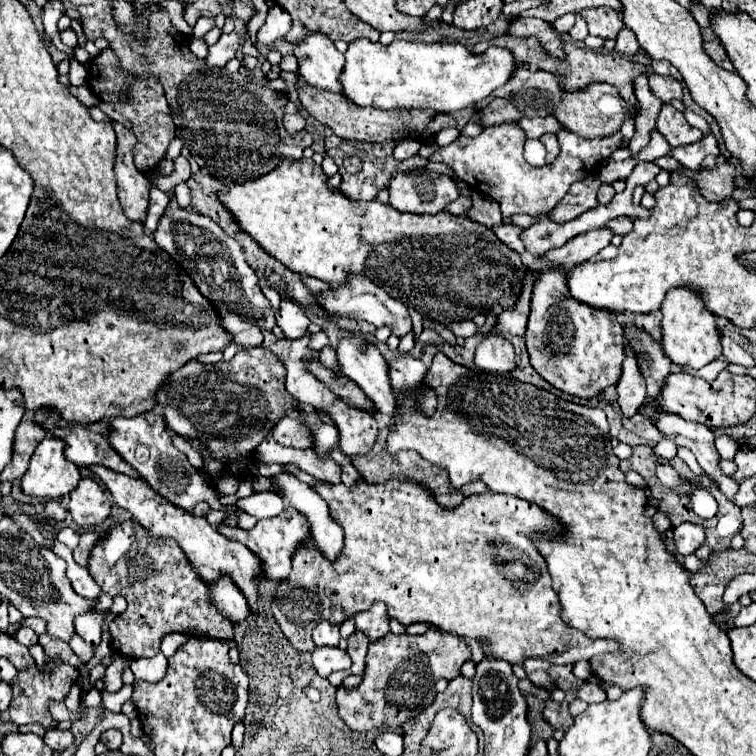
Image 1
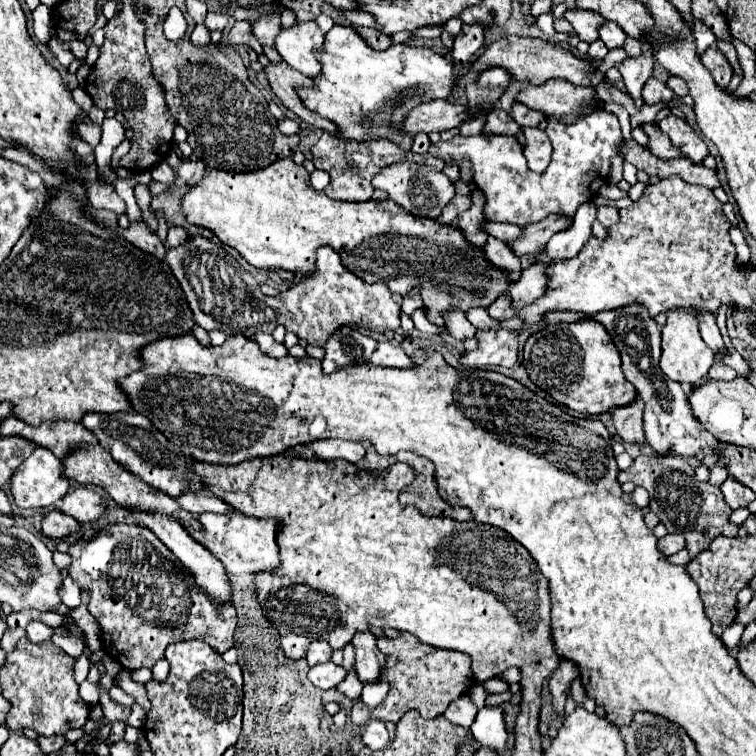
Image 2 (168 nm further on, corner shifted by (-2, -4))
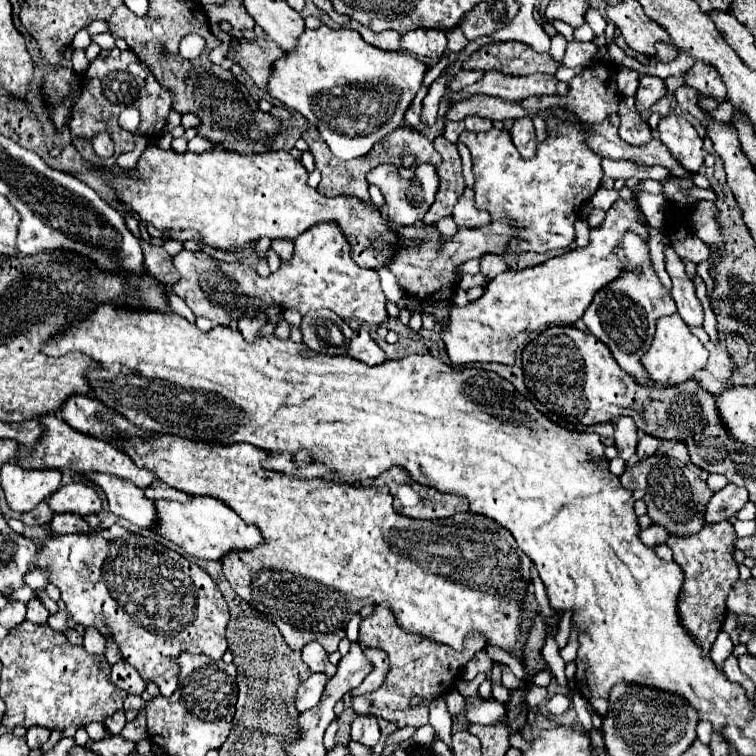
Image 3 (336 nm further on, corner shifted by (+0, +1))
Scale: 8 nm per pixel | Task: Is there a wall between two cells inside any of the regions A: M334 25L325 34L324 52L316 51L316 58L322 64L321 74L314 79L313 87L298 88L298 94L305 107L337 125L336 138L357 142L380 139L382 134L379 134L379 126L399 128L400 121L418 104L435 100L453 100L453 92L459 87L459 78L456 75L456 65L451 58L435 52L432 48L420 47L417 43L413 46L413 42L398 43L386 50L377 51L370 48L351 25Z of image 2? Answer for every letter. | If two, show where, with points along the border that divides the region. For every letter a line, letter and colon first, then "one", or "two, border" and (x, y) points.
A: one

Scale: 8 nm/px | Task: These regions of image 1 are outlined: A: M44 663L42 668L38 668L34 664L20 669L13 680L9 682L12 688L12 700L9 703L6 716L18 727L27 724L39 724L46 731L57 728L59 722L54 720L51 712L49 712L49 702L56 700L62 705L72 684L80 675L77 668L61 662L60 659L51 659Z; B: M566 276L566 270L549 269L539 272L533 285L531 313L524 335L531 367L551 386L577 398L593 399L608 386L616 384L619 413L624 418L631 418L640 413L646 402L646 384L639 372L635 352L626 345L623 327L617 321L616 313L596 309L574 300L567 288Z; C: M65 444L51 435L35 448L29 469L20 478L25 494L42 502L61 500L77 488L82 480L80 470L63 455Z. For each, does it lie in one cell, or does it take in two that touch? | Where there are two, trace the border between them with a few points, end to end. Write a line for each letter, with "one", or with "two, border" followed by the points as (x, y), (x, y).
A: one
B: two, border (626, 345), (621, 372), (616, 384)
C: one

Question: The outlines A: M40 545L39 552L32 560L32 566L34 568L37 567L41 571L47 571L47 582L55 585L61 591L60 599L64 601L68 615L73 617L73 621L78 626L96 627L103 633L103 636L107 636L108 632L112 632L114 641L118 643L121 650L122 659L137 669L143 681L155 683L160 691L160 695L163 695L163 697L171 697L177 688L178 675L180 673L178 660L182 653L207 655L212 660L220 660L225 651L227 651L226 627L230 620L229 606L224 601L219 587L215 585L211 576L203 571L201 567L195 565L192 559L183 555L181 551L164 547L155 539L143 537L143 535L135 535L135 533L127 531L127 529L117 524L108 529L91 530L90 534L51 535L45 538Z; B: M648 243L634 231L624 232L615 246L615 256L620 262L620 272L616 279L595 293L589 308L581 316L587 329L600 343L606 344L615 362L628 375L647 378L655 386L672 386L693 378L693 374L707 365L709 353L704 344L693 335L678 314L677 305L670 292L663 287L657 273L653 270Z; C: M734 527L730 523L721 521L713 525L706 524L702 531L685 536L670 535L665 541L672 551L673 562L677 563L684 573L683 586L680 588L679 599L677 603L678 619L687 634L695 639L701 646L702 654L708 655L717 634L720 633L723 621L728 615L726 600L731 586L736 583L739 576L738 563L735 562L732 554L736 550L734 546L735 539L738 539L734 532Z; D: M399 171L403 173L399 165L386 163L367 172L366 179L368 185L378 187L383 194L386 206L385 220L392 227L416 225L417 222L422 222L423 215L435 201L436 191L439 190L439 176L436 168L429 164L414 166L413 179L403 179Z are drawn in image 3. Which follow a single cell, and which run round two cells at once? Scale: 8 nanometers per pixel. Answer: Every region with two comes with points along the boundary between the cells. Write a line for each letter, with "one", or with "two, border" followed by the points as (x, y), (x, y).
A: one
B: two, border (677, 312), (662, 316), (655, 322), (650, 345), (639, 357), (639, 364), (647, 378)
C: one
D: one

